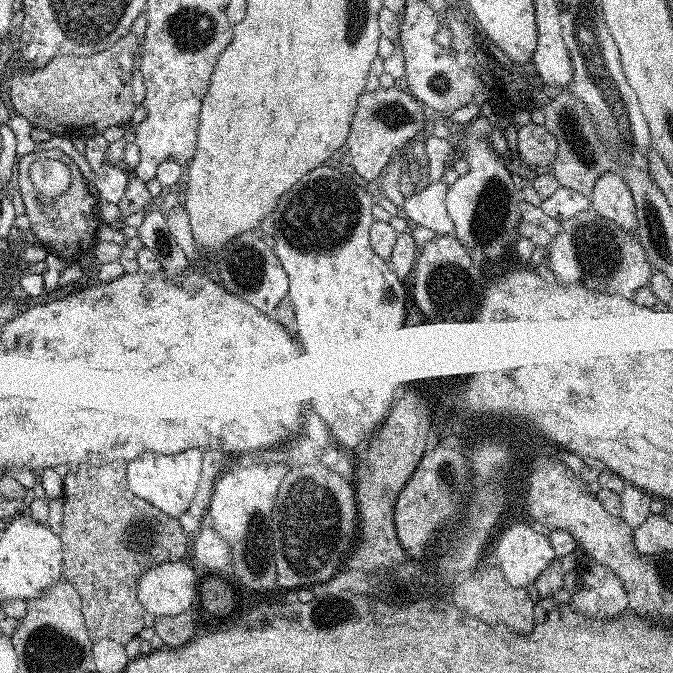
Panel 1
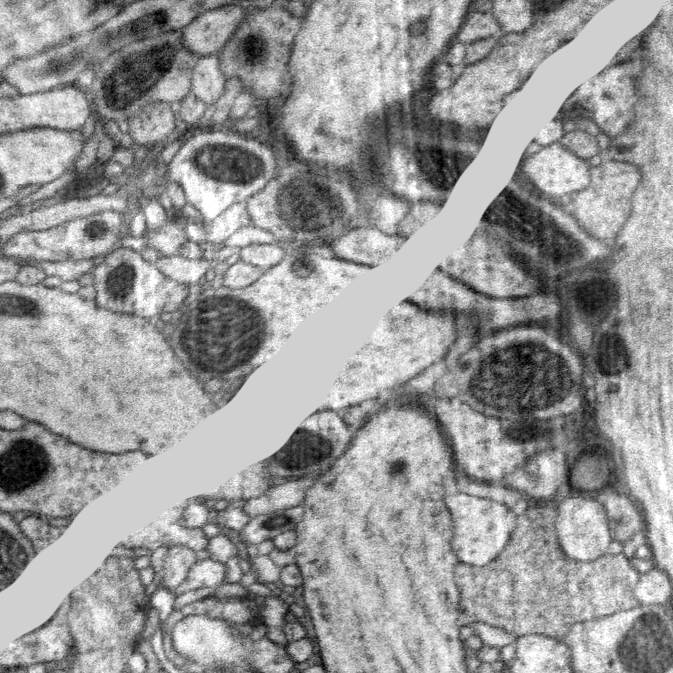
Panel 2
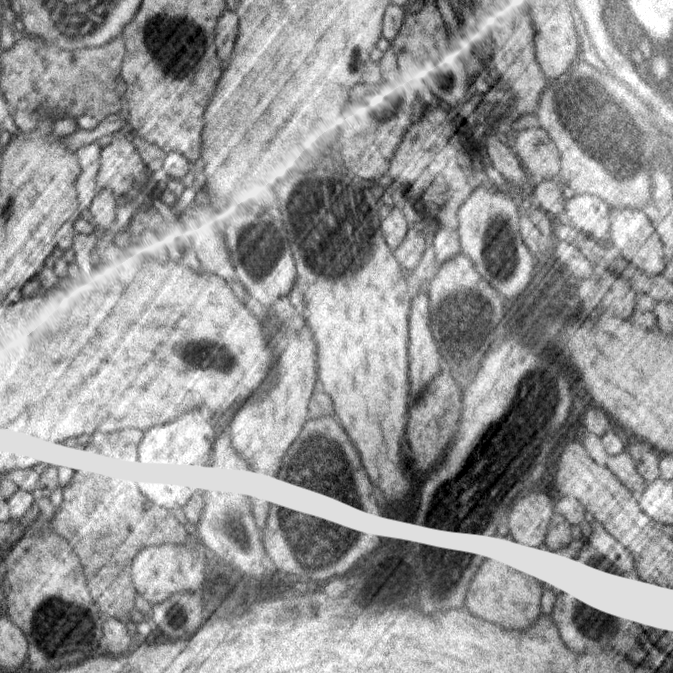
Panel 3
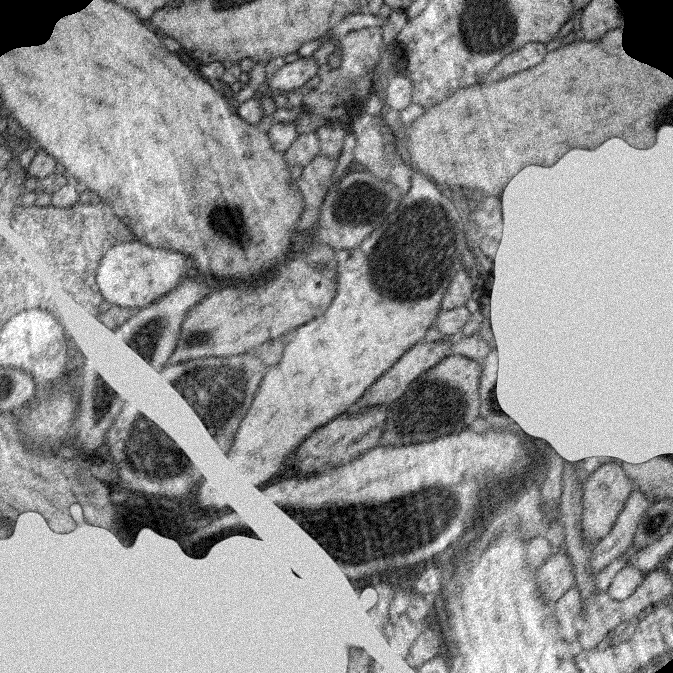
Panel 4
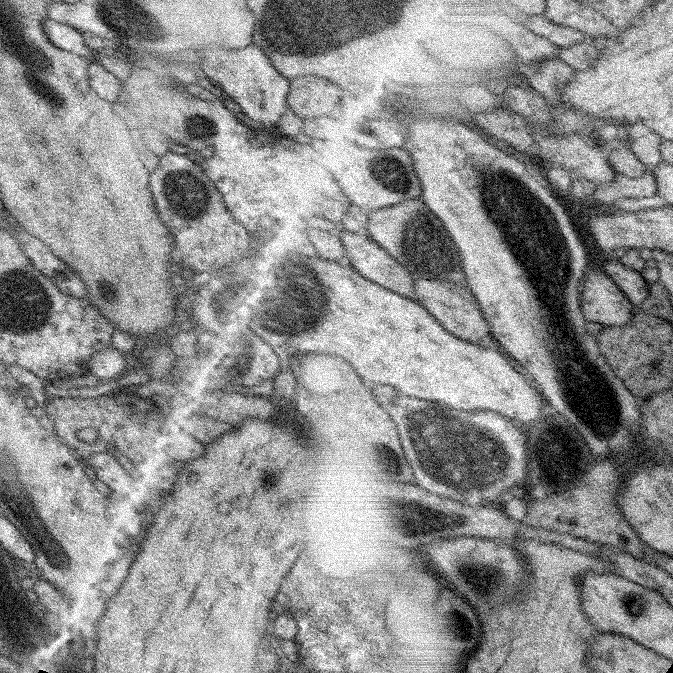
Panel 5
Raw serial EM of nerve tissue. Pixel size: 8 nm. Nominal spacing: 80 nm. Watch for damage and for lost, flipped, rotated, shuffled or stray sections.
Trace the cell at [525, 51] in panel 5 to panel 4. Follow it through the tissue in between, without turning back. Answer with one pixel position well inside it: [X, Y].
[619, 540]

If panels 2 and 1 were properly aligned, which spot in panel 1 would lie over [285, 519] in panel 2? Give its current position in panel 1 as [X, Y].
[169, 259]

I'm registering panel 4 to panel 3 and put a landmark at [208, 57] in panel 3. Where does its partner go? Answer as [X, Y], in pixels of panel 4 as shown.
[501, 52]

